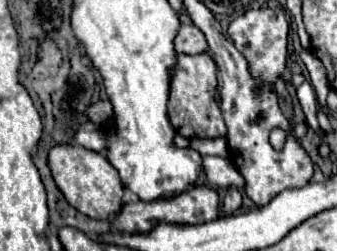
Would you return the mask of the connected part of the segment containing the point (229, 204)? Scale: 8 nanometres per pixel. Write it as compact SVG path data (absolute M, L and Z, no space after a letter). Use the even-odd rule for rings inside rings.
M229 187L225 199L223 199L223 209L221 215L233 215L241 207L241 193L235 187Z

